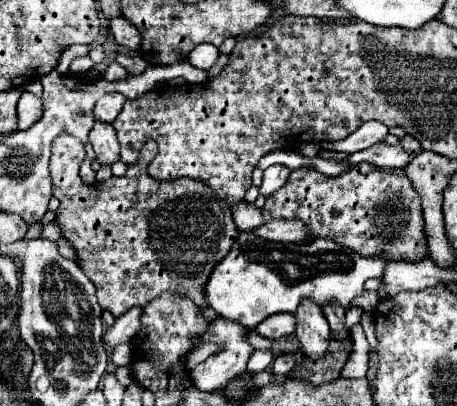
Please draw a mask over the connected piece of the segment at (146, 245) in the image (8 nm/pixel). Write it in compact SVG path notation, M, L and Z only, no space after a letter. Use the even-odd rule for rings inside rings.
M63 134L63 136L57 136L53 140L53 154L51 154L51 162L49 162L49 170L51 170L51 178L53 178L53 196L61 202L57 212L55 212L55 220L61 228L61 234L71 242L71 246L75 248L77 252L77 258L75 262L79 264L79 268L83 268L83 272L87 272L87 278L95 284L97 288L97 302L103 310L109 310L115 318L123 316L129 308L133 306L145 306L147 302L163 296L163 294L179 294L179 296L185 296L185 298L191 298L197 306L205 308L207 302L203 300L203 284L207 284L207 276L211 276L211 268L215 268L215 264L219 264L219 260L223 260L223 256L227 256L227 252L231 250L239 230L235 228L235 222L233 222L233 228L231 228L231 210L229 210L229 204L221 198L217 198L213 194L213 190L205 184L205 182L199 182L199 180L189 180L189 178L179 178L179 180L173 180L173 182L157 182L153 180L149 174L147 174L147 164L157 156L157 144L153 140L149 140L143 148L141 148L141 158L135 166L129 166L127 168L127 176L123 178L117 178L113 176L111 180L107 182L99 182L99 184L83 184L81 178L79 178L79 157L85 157L85 149L83 143L71 136L71 134ZM227 228L233 230L233 236L227 236Z

